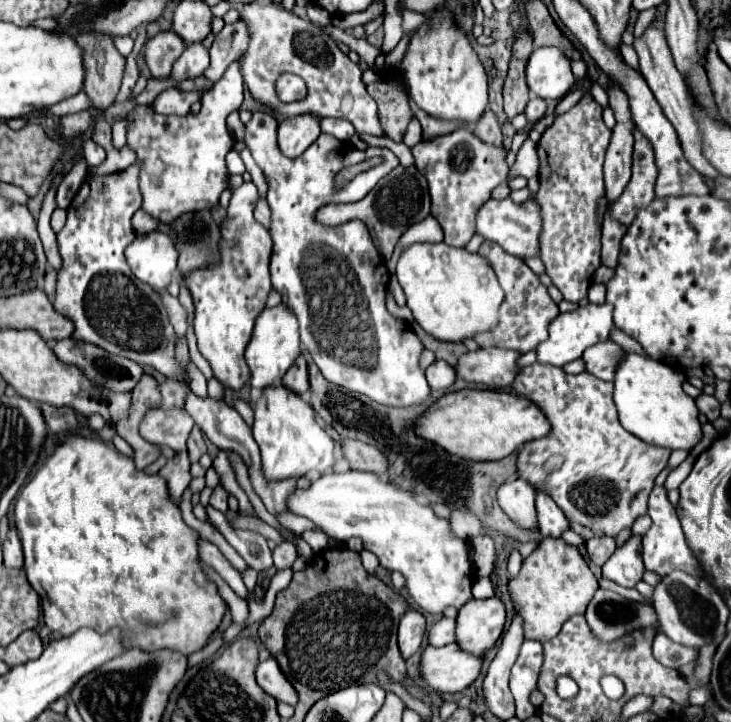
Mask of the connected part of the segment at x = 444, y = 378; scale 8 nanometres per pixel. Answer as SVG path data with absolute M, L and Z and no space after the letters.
M433 361L427 367L427 383L431 389L443 389L447 391L455 381L455 369L447 365L445 361Z

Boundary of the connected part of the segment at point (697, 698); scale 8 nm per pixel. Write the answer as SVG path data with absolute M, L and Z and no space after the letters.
M700 687L690 691L689 703L704 706L712 697L713 693L710 689Z

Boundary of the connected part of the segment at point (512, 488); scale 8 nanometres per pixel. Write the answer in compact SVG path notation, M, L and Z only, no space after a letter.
M523 479L503 483L497 489L499 507L509 515L509 519L521 529L537 527L537 509L535 509L535 487Z

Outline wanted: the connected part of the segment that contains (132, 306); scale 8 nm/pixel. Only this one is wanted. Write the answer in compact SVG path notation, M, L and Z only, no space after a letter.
M131 165L129 169L105 177L91 175L79 193L75 195L71 207L67 209L67 223L63 231L57 235L59 253L63 257L63 269L57 277L57 297L53 307L57 313L65 315L73 321L73 339L97 345L107 349L113 355L127 357L139 365L149 365L163 375L181 377L183 371L175 361L175 331L167 319L167 311L161 303L161 297L155 289L147 283L133 277L127 261L125 261L125 247L135 239L135 231L131 227L133 213L141 207L141 193L139 193L139 165Z

